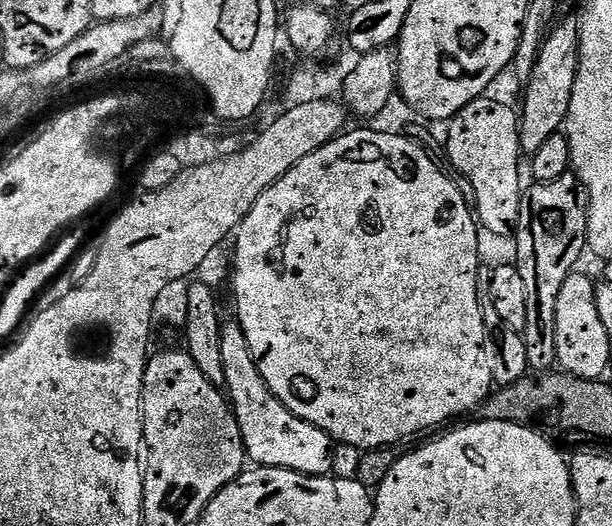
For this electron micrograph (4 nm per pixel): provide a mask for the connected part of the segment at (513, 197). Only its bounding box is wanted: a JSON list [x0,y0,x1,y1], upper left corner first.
[446,97,524,236]

